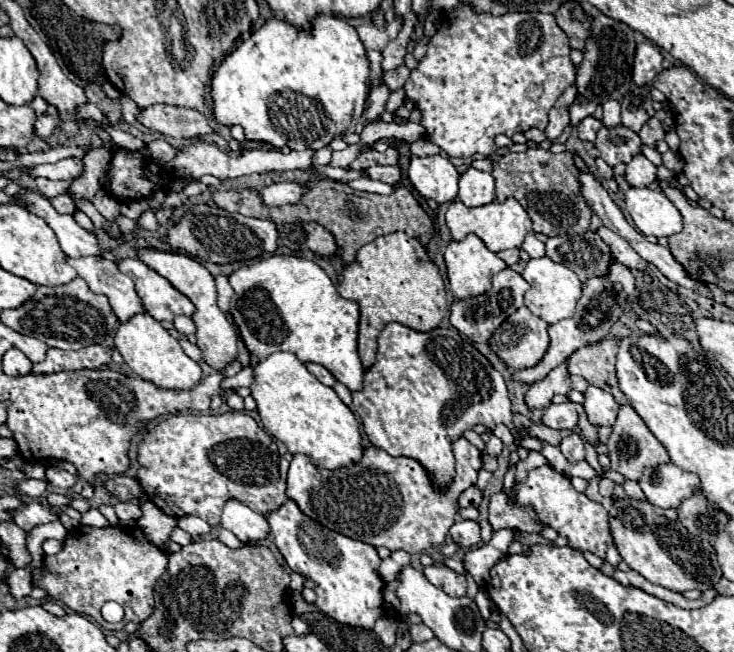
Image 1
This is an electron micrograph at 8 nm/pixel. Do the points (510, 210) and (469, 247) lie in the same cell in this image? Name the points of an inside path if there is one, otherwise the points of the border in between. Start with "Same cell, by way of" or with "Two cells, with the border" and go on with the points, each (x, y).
Two cells, with the border (453, 240), (462, 241), (467, 235), (474, 233), (477, 237), (481, 238), (481, 241), (493, 253), (497, 253)

